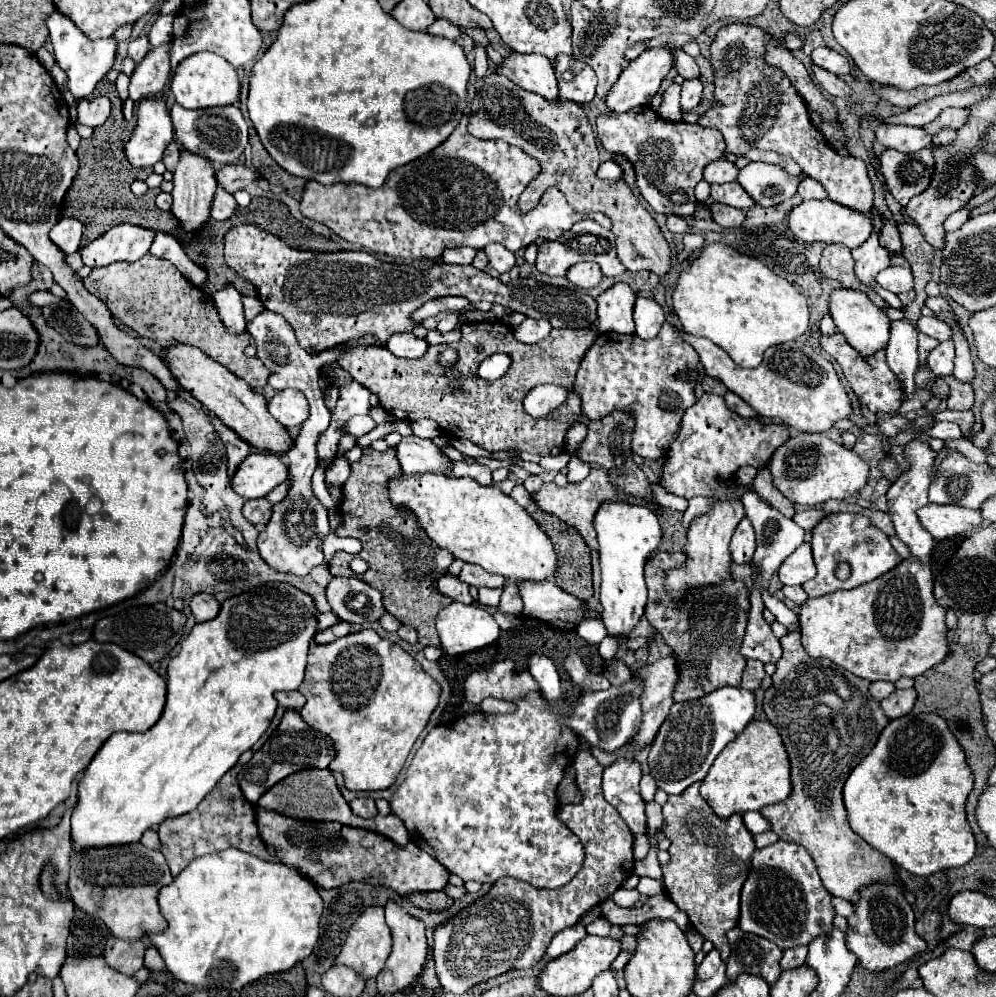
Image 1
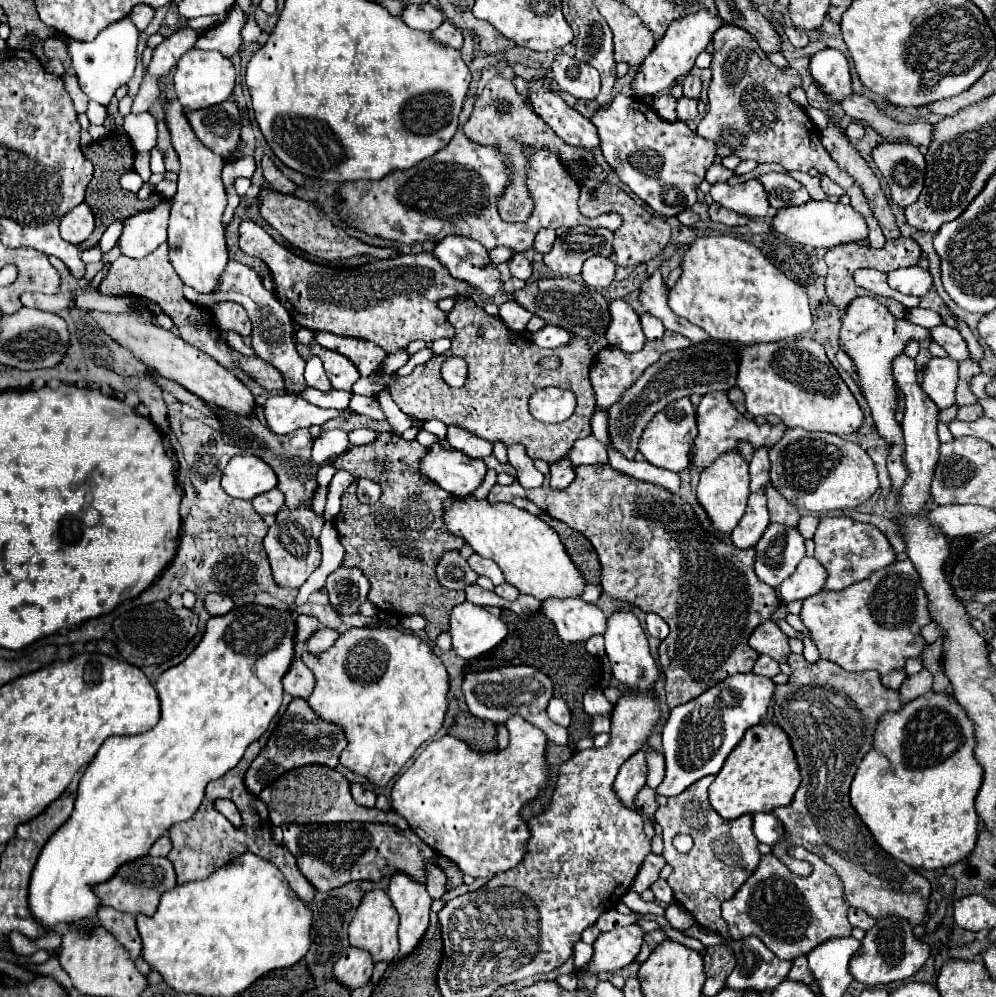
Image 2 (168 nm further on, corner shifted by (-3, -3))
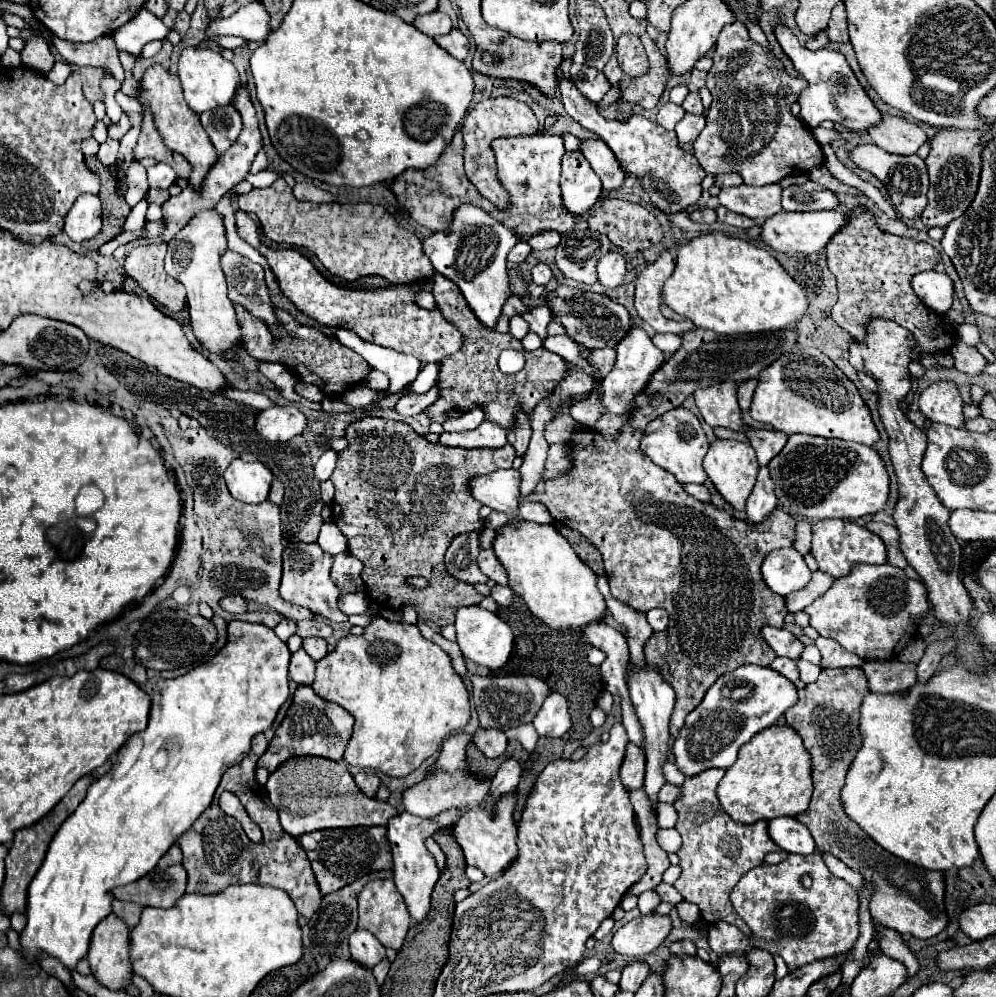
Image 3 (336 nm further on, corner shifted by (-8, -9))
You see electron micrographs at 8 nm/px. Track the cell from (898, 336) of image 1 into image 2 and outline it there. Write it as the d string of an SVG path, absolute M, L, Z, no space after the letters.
M900 355L900 357L894 359L894 365L892 367L894 367L896 385L904 393L904 399L906 399L902 429L904 429L904 441L906 441L904 461L908 463L908 471L910 471L910 479L906 481L906 485L902 489L902 499L900 499L898 505L900 505L900 509L904 513L916 515L916 513L920 513L920 507L930 497L930 481L932 481L932 475L934 475L936 459L938 459L938 447L940 447L940 441L938 441L938 435L936 435L938 409L936 409L934 403L930 403L930 399L926 397L926 393L916 383L914 359L910 359L908 355Z

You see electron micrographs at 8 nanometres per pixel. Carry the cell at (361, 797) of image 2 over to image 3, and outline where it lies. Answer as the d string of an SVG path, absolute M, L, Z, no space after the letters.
M357 773L355 783L367 797L375 797L379 789L379 777L375 773Z

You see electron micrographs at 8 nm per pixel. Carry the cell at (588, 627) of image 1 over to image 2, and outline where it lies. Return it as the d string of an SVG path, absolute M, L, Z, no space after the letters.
M594 635L592 639L586 641L586 651L590 655L598 655L598 657L604 657L604 637L602 635Z

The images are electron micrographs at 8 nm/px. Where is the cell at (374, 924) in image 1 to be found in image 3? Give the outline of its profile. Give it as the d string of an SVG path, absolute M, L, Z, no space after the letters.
M379 879L379 881L371 881L365 885L365 889L359 895L359 925L357 927L371 931L387 949L399 951L403 947L405 935L411 927L411 917L409 917L403 897L397 893L391 879L385 879L385 881Z

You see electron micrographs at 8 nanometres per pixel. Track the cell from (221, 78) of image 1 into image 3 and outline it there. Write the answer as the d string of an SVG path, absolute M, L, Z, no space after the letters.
M209 47L183 49L183 53L179 57L179 73L177 75L181 79L185 103L197 115L201 115L203 111L221 107L221 105L229 105L233 101L233 95L237 93L237 87L239 87L239 73L233 67L233 63L223 59L221 53L217 53Z

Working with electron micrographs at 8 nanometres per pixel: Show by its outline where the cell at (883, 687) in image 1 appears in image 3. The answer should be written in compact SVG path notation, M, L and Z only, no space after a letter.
M899 659L889 661L873 661L865 663L863 671L869 681L869 689L873 693L897 693L911 689L917 681L915 665L901 663Z

